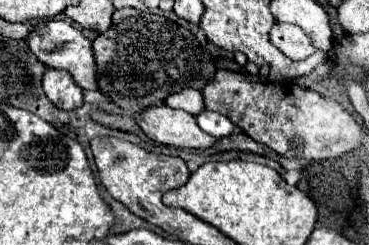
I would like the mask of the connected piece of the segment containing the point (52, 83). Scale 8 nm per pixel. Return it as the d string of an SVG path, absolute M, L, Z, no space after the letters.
M46 68L42 76L42 88L46 96L62 110L76 110L82 106L82 88L66 74L66 70L50 70Z

